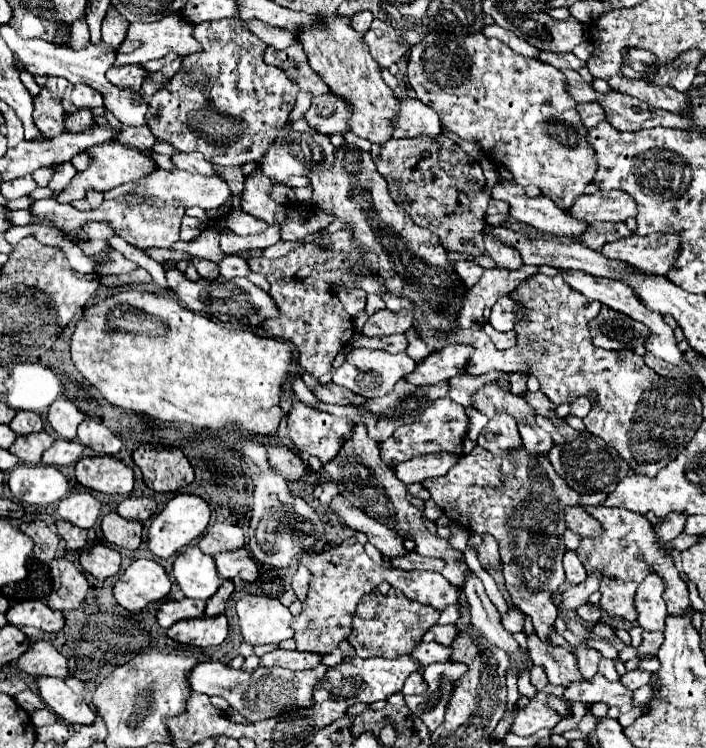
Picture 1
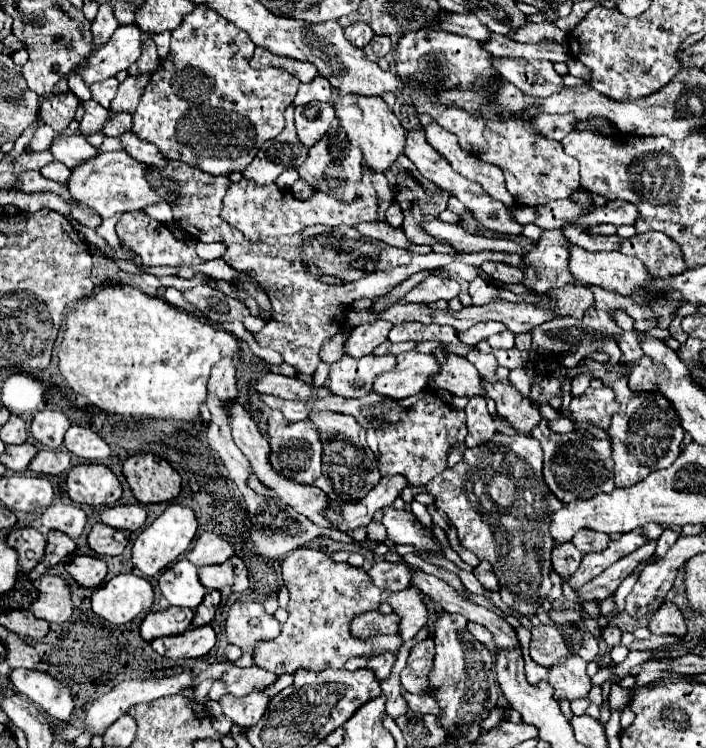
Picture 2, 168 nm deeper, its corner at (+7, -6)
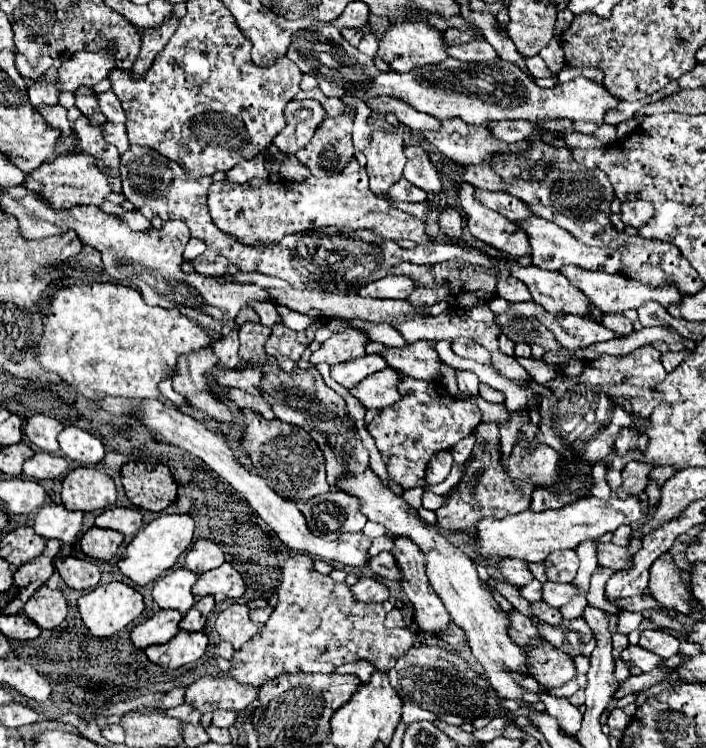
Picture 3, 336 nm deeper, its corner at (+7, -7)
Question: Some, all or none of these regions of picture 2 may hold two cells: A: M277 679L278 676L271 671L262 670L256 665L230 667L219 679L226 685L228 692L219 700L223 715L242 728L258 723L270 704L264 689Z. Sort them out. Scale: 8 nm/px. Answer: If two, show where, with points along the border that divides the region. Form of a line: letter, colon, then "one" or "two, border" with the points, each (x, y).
A: two, border (263, 690), (254, 690), (244, 696), (235, 696), (227, 693)

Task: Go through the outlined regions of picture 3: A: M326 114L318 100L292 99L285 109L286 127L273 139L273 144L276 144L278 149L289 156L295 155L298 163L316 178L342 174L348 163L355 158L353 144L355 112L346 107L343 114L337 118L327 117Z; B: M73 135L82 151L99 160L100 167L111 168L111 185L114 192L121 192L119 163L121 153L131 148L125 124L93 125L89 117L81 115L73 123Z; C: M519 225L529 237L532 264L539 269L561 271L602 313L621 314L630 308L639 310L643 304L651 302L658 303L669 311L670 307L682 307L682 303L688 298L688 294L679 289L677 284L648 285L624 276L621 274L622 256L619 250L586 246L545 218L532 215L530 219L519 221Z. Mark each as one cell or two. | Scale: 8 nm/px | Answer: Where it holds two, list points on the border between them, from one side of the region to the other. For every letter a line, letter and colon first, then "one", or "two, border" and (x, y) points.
A: two, border (326, 116), (317, 126), (317, 130), (308, 143), (294, 154)
B: two, border (103, 125), (103, 137), (120, 153)
C: two, border (561, 270), (565, 266), (577, 266), (583, 270), (620, 273)

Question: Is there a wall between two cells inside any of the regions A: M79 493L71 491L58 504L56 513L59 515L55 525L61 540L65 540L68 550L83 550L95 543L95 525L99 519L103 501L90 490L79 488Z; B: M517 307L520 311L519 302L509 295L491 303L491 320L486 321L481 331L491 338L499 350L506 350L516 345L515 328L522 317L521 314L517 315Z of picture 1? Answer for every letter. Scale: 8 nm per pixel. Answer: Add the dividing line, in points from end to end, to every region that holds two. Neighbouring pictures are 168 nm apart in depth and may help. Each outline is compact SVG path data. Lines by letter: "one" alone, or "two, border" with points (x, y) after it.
A: two, border (59, 518), (67, 520), (78, 527), (91, 528)
B: two, border (490, 320), (491, 325), (496, 330), (514, 331)

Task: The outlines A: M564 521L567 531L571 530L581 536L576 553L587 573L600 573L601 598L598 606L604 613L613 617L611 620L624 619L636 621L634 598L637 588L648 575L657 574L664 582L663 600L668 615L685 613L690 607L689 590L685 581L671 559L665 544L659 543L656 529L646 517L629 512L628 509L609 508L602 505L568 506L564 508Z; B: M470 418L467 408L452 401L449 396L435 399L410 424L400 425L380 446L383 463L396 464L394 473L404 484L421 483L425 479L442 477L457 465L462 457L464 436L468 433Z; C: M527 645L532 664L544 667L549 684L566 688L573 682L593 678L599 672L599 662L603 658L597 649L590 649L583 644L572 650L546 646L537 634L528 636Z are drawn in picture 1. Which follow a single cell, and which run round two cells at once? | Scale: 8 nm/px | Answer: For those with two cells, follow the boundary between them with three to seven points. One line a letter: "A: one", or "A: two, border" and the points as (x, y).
A: two, border (582, 508), (600, 524), (600, 532), (597, 536), (584, 536), (582, 538)
B: two, border (461, 453), (447, 451), (432, 452), (426, 455), (415, 456), (396, 464)
C: two, border (573, 649), (577, 668), (584, 679)

